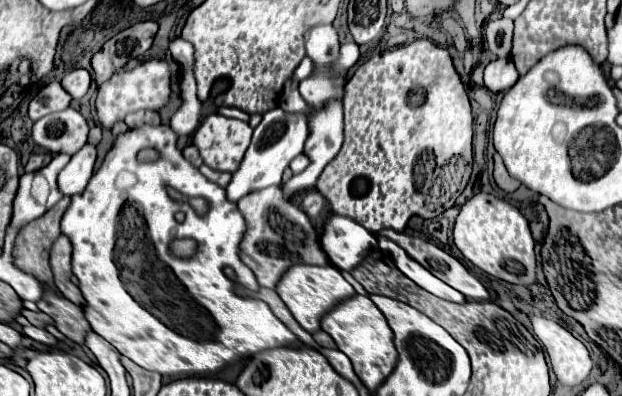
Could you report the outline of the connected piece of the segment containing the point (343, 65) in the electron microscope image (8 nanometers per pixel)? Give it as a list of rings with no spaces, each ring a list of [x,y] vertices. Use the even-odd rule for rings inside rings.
[[[343,43],[341,49],[339,49],[339,57],[337,61],[333,63],[333,71],[335,73],[343,73],[347,69],[351,69],[355,63],[359,61],[359,47],[357,43]]]

